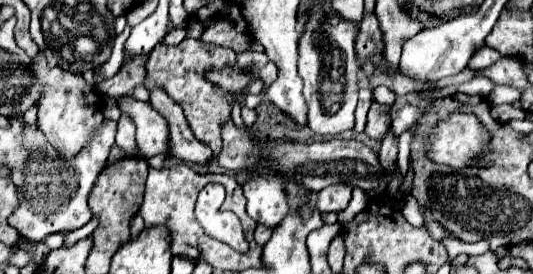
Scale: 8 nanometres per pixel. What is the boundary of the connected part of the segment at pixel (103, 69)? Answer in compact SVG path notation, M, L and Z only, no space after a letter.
M127 25L124 31L114 38L111 57L94 71L96 74L102 75L105 80L113 77L120 70L123 64L124 45L131 30L132 28Z

